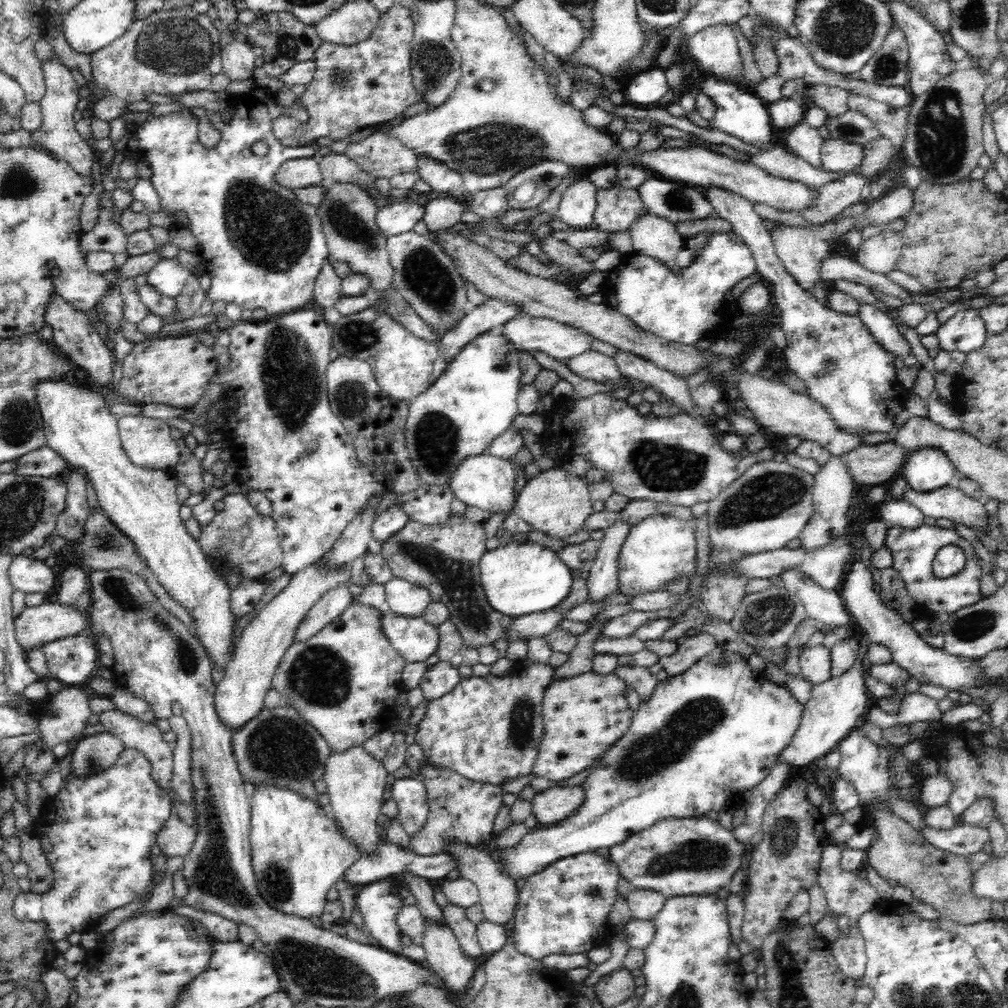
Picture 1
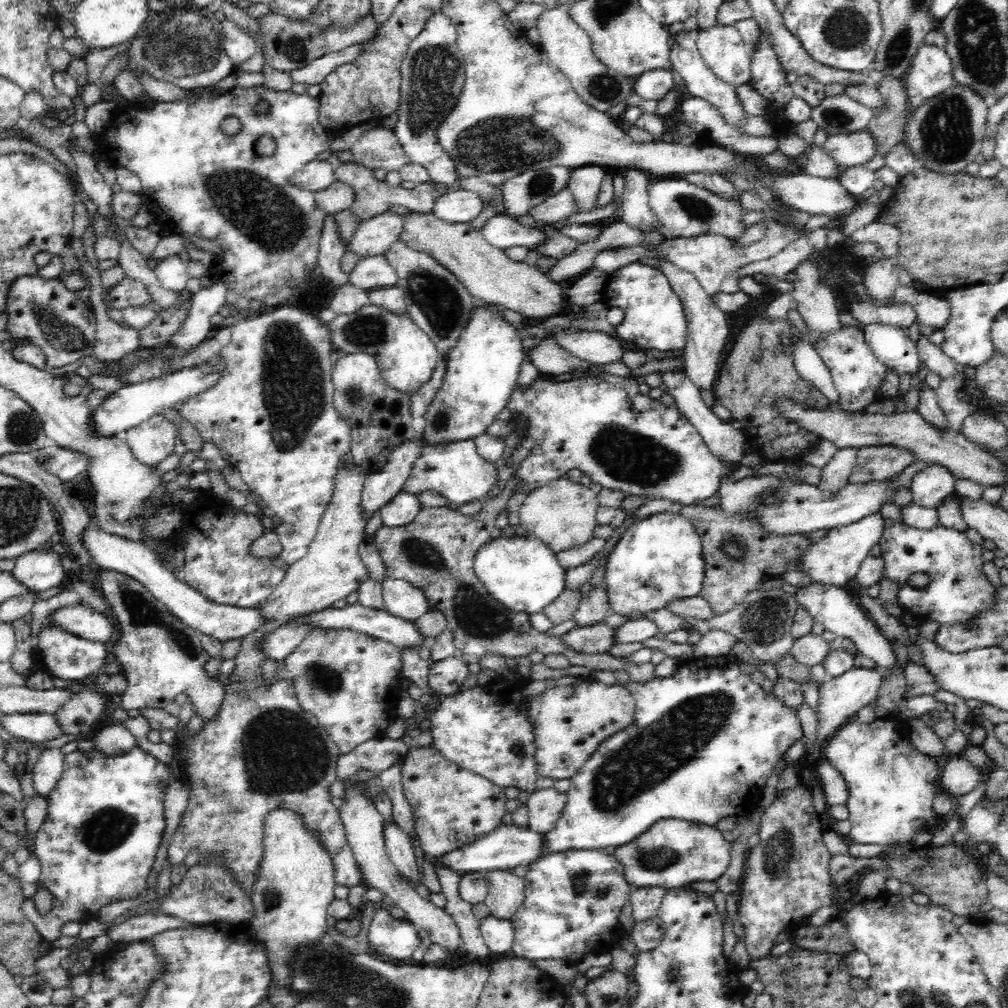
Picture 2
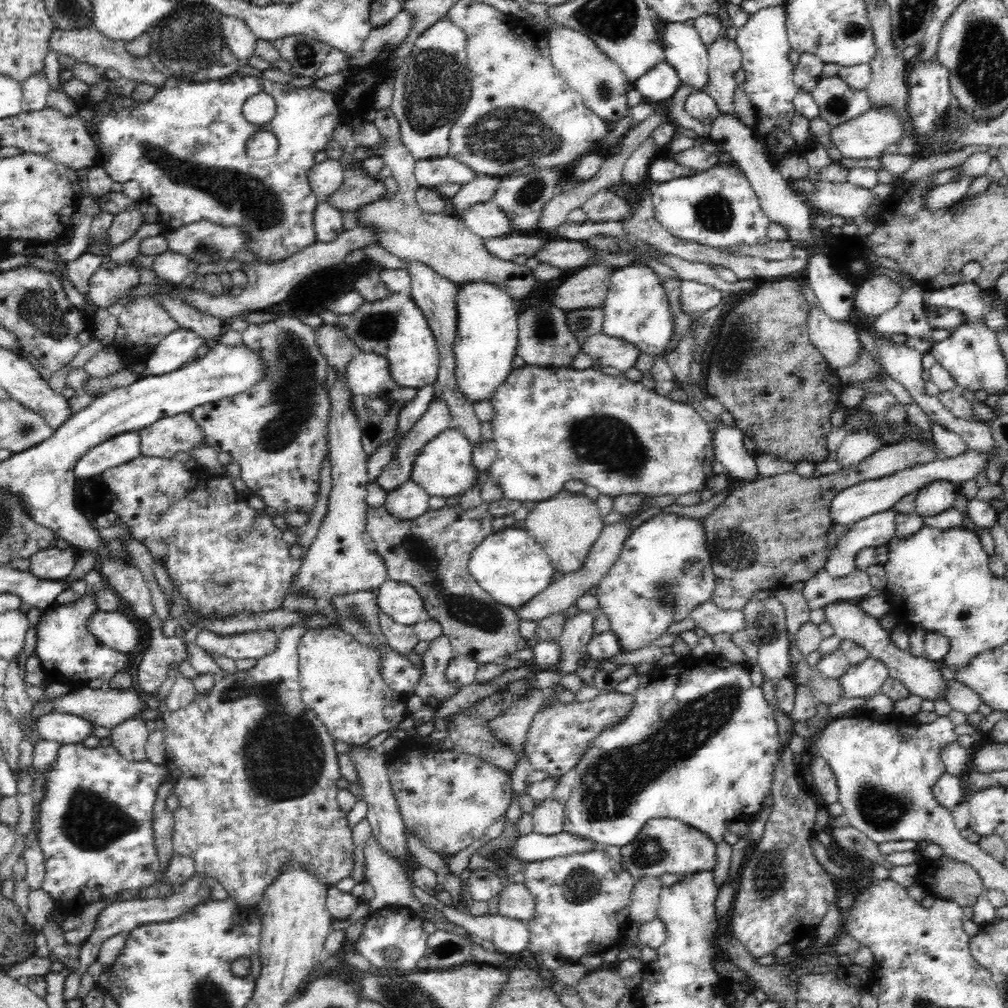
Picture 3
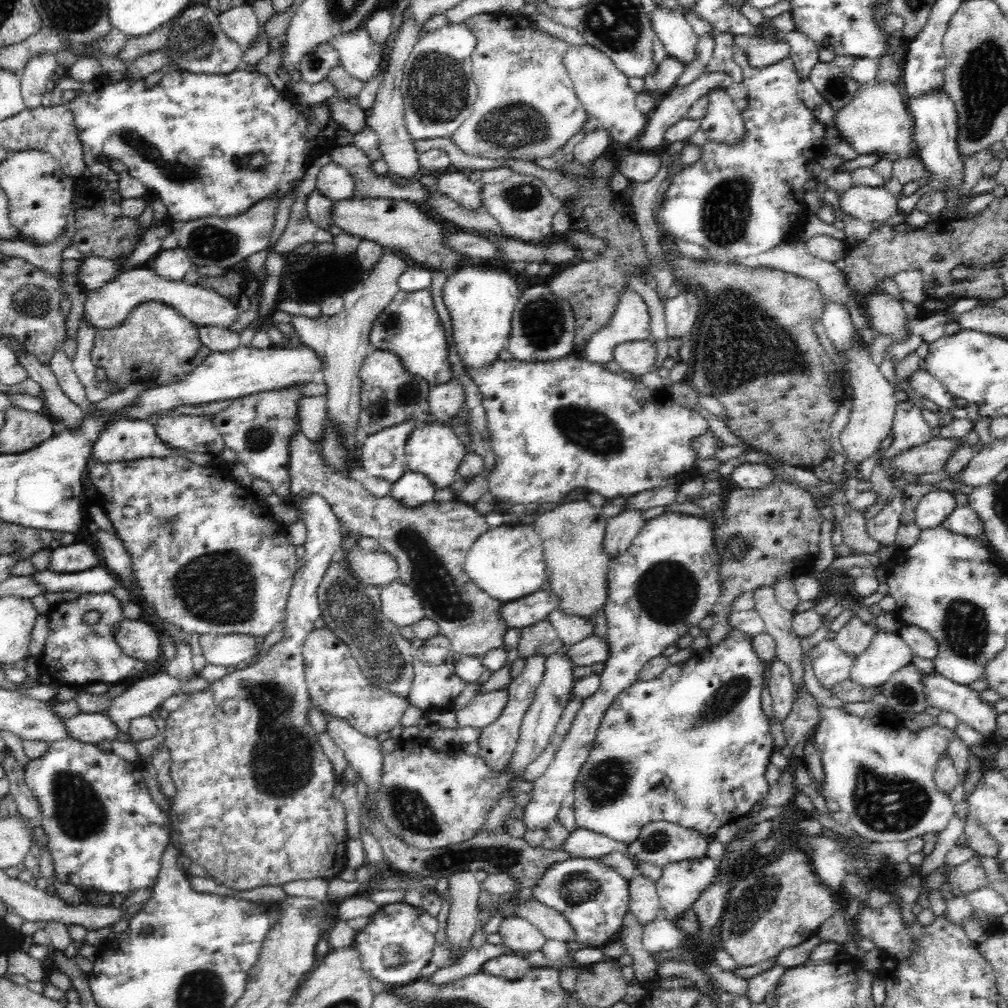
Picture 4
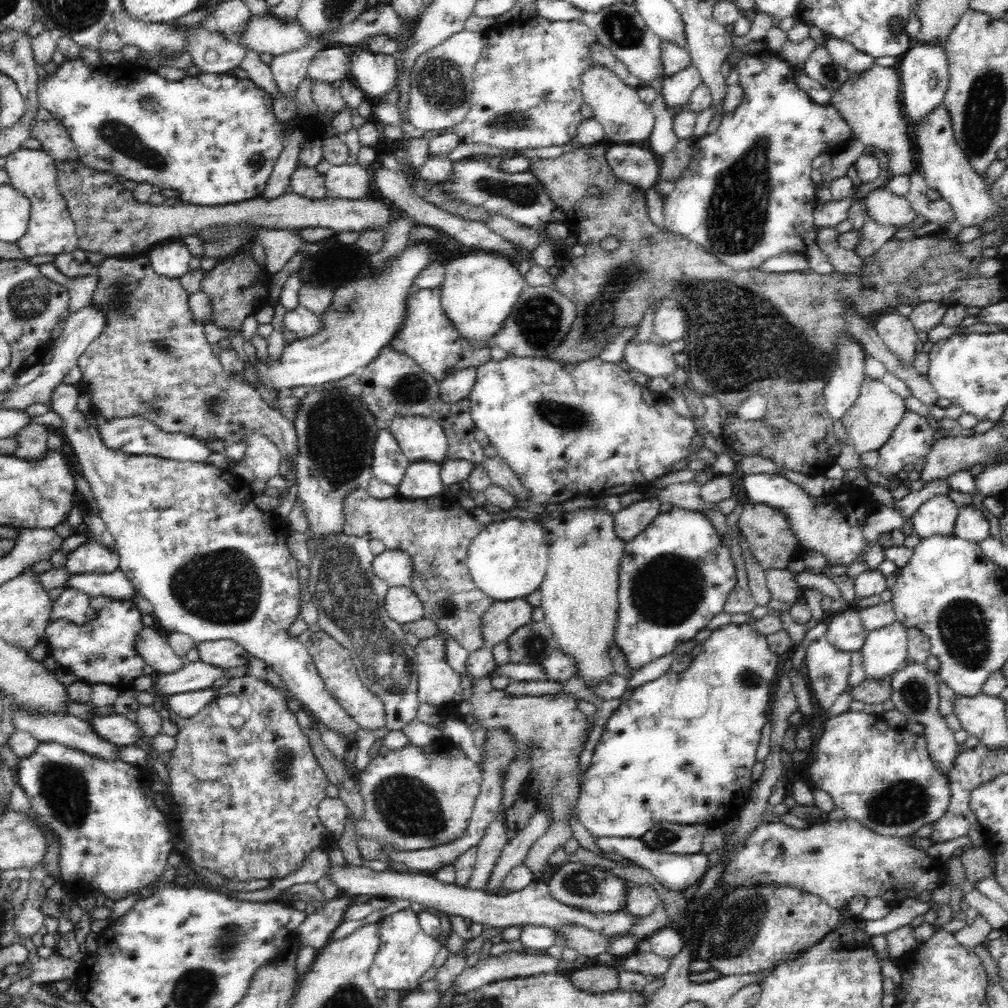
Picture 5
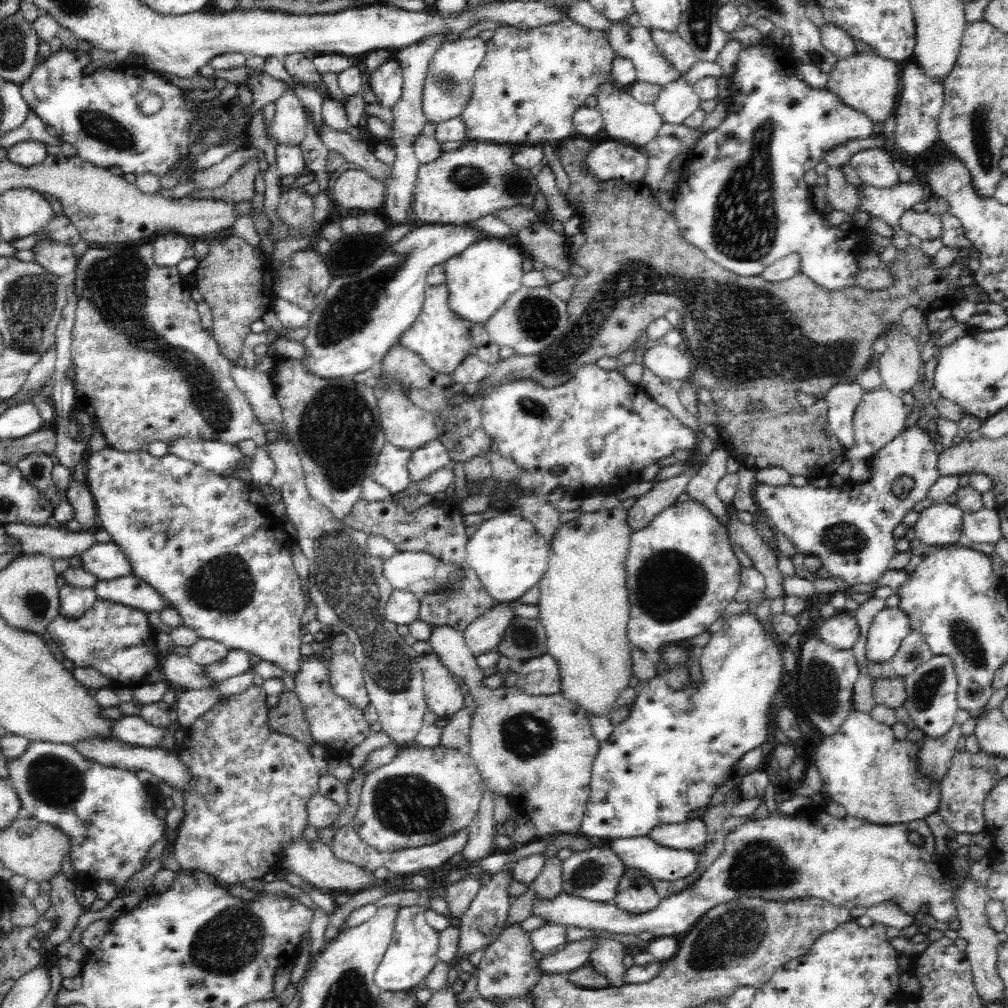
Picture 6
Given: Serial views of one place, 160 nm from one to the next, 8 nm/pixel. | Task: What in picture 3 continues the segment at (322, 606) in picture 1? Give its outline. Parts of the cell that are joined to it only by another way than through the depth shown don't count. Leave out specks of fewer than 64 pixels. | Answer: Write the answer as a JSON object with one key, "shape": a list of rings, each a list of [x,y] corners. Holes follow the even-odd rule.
{"shape":[[[202,630],[195,638],[196,644],[203,648],[207,654],[216,652],[220,656],[232,660],[248,660],[248,658],[261,659],[269,652],[274,652],[278,646],[278,632],[250,631],[232,636],[218,637],[208,630]]]}

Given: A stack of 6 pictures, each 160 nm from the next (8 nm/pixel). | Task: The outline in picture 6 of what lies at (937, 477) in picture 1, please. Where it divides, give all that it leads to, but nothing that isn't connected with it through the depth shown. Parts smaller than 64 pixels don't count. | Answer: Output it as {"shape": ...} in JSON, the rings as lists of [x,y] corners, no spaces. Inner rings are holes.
{"shape":[[[935,502],[919,513],[913,529],[921,544],[940,547],[963,540],[961,532],[964,512],[956,504]]]}

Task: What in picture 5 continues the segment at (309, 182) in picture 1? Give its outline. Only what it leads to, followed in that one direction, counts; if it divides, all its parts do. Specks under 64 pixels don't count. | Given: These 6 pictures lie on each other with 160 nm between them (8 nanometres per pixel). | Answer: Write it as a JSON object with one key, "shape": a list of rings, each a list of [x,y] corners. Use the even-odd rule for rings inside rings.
{"shape":[[[356,165],[331,166],[324,174],[326,199],[360,200],[377,196],[371,171]]]}

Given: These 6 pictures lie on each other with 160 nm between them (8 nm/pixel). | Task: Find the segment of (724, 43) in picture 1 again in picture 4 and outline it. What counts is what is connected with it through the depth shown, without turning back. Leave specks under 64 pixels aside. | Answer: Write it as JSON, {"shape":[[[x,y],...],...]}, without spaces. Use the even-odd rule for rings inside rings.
{"shape":[[[712,72],[705,73],[689,86],[672,89],[658,101],[656,109],[648,115],[644,133],[632,145],[634,152],[653,152],[660,148],[666,132],[679,120],[689,118],[689,109],[698,98],[710,94],[716,88],[726,90],[733,82],[728,74]]]}

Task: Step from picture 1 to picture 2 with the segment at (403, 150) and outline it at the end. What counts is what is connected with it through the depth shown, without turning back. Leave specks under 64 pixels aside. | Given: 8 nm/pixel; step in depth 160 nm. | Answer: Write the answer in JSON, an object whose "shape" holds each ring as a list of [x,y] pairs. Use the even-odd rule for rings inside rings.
{"shape":[[[381,126],[364,132],[352,146],[351,152],[355,158],[354,162],[369,169],[397,171],[409,163],[405,150],[398,143],[393,130]]]}

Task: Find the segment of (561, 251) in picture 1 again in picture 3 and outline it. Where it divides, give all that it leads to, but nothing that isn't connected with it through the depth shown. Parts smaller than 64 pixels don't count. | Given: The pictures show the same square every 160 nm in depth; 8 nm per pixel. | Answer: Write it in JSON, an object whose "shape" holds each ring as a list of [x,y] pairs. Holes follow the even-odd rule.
{"shape":[[[493,198],[466,210],[461,218],[474,234],[483,239],[502,238],[515,232],[512,221],[500,210]]]}

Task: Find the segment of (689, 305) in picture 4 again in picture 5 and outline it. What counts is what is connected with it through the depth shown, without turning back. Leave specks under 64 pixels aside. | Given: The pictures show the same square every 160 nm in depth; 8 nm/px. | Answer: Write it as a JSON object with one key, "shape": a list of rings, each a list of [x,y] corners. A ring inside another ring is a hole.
{"shape":[[[660,304],[653,320],[654,334],[658,334],[661,340],[667,340],[670,343],[686,338],[687,317],[685,310],[680,306],[670,309]]]}

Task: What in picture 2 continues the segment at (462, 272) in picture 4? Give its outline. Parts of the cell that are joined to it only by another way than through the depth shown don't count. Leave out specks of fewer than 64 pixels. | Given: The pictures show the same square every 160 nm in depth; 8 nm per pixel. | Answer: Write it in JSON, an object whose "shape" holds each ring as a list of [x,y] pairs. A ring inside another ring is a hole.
{"shape":[[[492,303],[475,306],[460,339],[447,358],[447,370],[440,388],[424,412],[425,424],[418,431],[424,446],[448,445],[451,442],[467,441],[485,433],[486,428],[496,420],[496,415],[510,401],[510,396],[517,385],[520,367],[525,360],[522,338],[513,325],[498,311],[498,305]]]}

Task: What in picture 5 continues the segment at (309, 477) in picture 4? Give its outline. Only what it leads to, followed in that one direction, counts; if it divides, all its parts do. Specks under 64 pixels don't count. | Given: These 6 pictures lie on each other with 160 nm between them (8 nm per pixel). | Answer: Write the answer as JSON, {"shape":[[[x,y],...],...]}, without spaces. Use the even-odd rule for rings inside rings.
{"shape":[[[148,252],[140,253],[134,259],[122,260],[120,257],[110,257],[104,260],[96,267],[96,273],[99,274],[99,280],[96,288],[93,290],[91,296],[91,304],[97,306],[99,310],[103,310],[105,314],[104,328],[99,334],[99,338],[95,339],[88,349],[82,353],[78,360],[77,365],[81,368],[82,376],[79,380],[80,392],[90,394],[91,398],[91,410],[101,414],[104,418],[120,418],[124,416],[144,416],[148,420],[152,421],[156,426],[159,426],[164,432],[187,434],[196,437],[197,439],[204,438],[217,438],[223,440],[227,445],[234,442],[242,442],[242,438],[246,436],[246,432],[252,432],[252,430],[259,430],[260,434],[263,434],[266,438],[269,438],[272,442],[276,443],[276,446],[280,449],[282,456],[287,458],[288,466],[292,460],[297,457],[297,432],[293,419],[286,419],[278,409],[272,409],[265,401],[260,397],[260,393],[251,386],[246,386],[246,383],[238,381],[236,377],[232,377],[218,359],[218,354],[214,353],[211,344],[208,343],[206,337],[204,337],[204,323],[198,321],[190,307],[188,307],[188,296],[190,293],[186,291],[179,278],[168,278],[162,276],[152,268],[150,259],[148,258]],[[354,488],[344,498],[345,525],[343,531],[348,535],[366,538],[368,541],[377,539],[385,544],[387,550],[398,550],[410,554],[413,559],[415,576],[411,590],[418,595],[422,602],[423,618],[432,620],[439,632],[454,637],[469,653],[482,648],[485,644],[482,638],[480,618],[484,612],[494,604],[493,598],[480,591],[473,582],[469,569],[465,566],[465,559],[472,540],[484,530],[484,523],[475,520],[471,511],[463,509],[456,498],[438,495],[425,499],[408,499],[406,497],[391,496],[378,500],[369,495],[367,489]]]}

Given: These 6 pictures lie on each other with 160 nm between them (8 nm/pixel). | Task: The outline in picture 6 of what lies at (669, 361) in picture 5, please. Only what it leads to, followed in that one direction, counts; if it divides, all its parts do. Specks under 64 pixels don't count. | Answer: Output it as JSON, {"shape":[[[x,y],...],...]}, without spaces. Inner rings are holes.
{"shape":[[[661,342],[660,345],[646,350],[642,363],[657,377],[666,380],[687,380],[695,374],[696,368],[692,363],[692,355],[682,354],[676,347]]]}

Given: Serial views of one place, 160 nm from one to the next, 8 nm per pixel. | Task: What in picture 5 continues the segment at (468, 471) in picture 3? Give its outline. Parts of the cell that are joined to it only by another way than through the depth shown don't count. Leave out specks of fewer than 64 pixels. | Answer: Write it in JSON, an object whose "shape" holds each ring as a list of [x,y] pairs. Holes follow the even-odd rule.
{"shape":[[[420,415],[395,416],[387,428],[410,463],[432,461],[442,466],[448,459],[446,434],[436,419]]]}

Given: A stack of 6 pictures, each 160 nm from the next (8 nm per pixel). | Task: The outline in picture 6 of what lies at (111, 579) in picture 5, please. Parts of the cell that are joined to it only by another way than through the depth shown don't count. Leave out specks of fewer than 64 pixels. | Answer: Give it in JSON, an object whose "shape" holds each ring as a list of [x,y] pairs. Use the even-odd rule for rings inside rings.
{"shape":[[[131,575],[113,580],[99,580],[93,587],[101,600],[119,603],[132,609],[160,613],[169,603],[144,580]]]}

